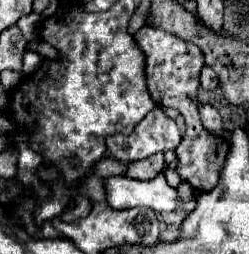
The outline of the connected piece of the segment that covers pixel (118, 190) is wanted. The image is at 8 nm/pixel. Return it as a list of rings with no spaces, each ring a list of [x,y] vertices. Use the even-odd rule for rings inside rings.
[[[174,150],[165,152],[165,168],[153,180],[133,180],[129,176],[109,176],[105,178],[107,204],[115,210],[147,206],[155,212],[171,212],[177,208],[177,190],[165,182],[164,172],[176,158]]]

